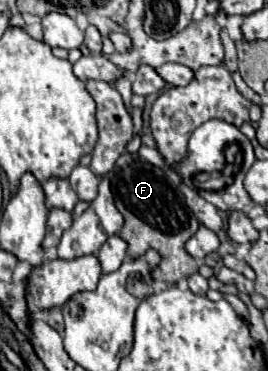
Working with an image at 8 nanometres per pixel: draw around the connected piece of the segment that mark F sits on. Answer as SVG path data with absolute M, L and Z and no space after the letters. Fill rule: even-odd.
M133 159L131 165L123 167L113 175L111 189L115 207L125 217L125 225L119 235L127 241L127 255L131 259L139 259L149 249L155 249L161 255L161 261L157 267L153 267L151 275L153 279L167 283L177 283L181 277L197 273L197 265L183 245L197 233L199 221L189 211L189 207L181 203L183 195L177 187L177 179L171 173L151 165L145 159Z

